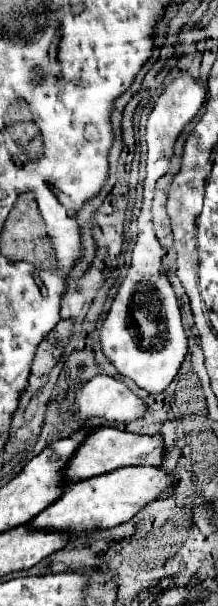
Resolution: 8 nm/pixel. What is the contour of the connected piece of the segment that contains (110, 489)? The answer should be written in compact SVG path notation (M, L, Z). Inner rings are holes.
M126 467L116 469L112 473L104 473L102 477L78 481L70 485L64 495L36 515L30 525L36 529L54 529L68 531L72 535L82 535L94 529L108 529L126 523L132 519L142 507L160 497L170 497L174 491L174 475L166 473L158 467Z

